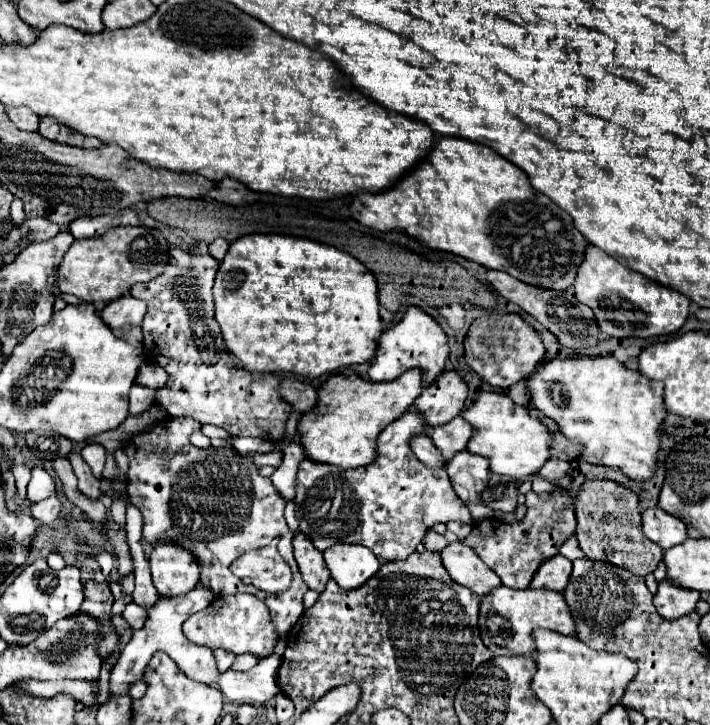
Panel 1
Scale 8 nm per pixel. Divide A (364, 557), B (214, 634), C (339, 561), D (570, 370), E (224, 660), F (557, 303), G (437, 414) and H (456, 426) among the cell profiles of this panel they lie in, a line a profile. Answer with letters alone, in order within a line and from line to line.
A C
B
D
E
F
G
H

